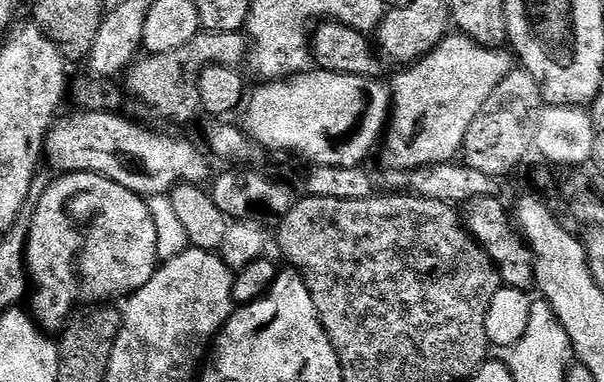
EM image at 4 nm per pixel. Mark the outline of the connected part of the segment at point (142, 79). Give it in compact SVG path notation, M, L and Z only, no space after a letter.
M199 32L187 44L162 54L146 53L128 67L123 86L150 110L169 122L189 122L202 113L197 77L208 66L240 67L247 58L247 38L238 32Z

